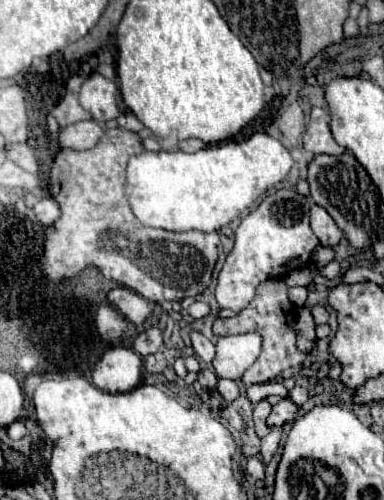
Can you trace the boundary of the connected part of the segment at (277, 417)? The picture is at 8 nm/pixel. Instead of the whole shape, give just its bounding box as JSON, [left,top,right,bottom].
[267,399,299,427]

